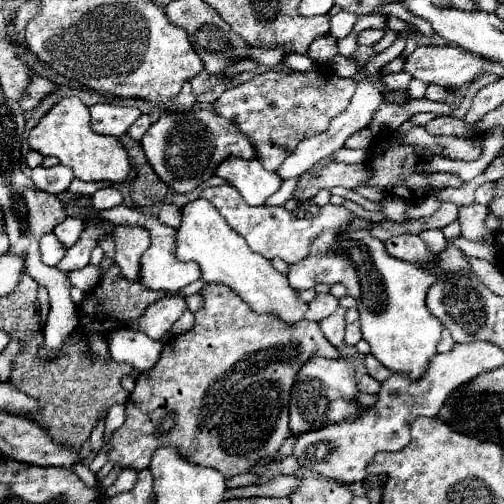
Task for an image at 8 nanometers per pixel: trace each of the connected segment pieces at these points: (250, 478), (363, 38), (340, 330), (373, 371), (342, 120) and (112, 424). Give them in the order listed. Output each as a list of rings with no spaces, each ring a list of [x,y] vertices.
[[[247,472],[231,477],[230,479],[226,479],[226,487],[235,488],[249,486],[254,484],[256,482],[256,479],[258,479],[256,474]]]
[[[364,29],[356,41],[358,45],[376,45],[382,39],[382,35],[384,35],[382,29]]]
[[[338,307],[330,317],[326,317],[324,321],[320,321],[320,329],[322,329],[324,337],[326,337],[334,347],[340,347],[340,345],[344,343],[344,327],[346,327],[344,315],[346,315],[346,309]]]
[[[366,355],[366,369],[368,369],[368,375],[370,377],[374,377],[376,381],[386,381],[390,375],[392,375],[392,371],[388,371],[374,355]]]
[[[362,79],[362,81],[358,83],[356,93],[354,93],[350,105],[346,107],[346,111],[342,111],[338,117],[334,117],[334,119],[330,121],[330,127],[328,127],[324,133],[318,133],[318,135],[314,135],[314,137],[308,137],[308,139],[300,141],[300,145],[298,145],[298,147],[294,149],[294,153],[292,153],[280,167],[278,167],[276,173],[278,173],[282,179],[298,177],[298,175],[306,173],[306,171],[308,171],[314,163],[318,163],[320,159],[324,159],[324,157],[332,155],[334,151],[342,149],[344,141],[346,141],[350,135],[354,135],[356,131],[366,129],[366,127],[370,125],[370,119],[372,119],[372,115],[376,113],[376,109],[378,109],[380,103],[382,103],[380,85],[378,85],[374,79]]]
[[[115,404],[108,409],[108,415],[104,430],[104,441],[108,441],[108,435],[120,428],[125,421],[125,405]]]

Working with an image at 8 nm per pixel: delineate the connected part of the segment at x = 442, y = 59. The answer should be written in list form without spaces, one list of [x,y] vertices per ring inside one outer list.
[[[416,47],[412,51],[412,55],[406,57],[404,63],[404,71],[410,73],[414,79],[426,83],[426,85],[438,85],[442,89],[460,89],[466,83],[470,83],[474,77],[478,77],[480,73],[484,73],[488,69],[488,61],[484,61],[484,57],[462,51],[458,47]]]

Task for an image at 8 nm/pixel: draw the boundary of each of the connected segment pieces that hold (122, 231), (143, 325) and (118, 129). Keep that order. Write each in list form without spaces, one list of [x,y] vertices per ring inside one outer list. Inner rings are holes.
[[[114,225],[112,239],[116,243],[116,255],[114,261],[120,267],[122,275],[138,283],[140,281],[140,257],[150,245],[150,235],[146,229],[140,227],[126,227],[126,225]]]
[[[168,293],[160,301],[152,303],[148,307],[148,311],[144,313],[144,317],[140,317],[140,321],[130,325],[128,329],[144,331],[148,337],[160,341],[186,309],[188,309],[188,305],[186,305],[186,297],[182,293],[176,293],[176,295]]]
[[[96,103],[90,107],[92,129],[102,135],[124,135],[130,125],[142,115],[138,107],[118,107],[110,103]]]

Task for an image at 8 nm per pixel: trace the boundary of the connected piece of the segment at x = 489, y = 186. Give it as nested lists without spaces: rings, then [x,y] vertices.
[[[484,183],[484,185],[480,185],[476,189],[476,201],[480,201],[482,205],[490,205],[494,189],[496,189],[496,183]]]

